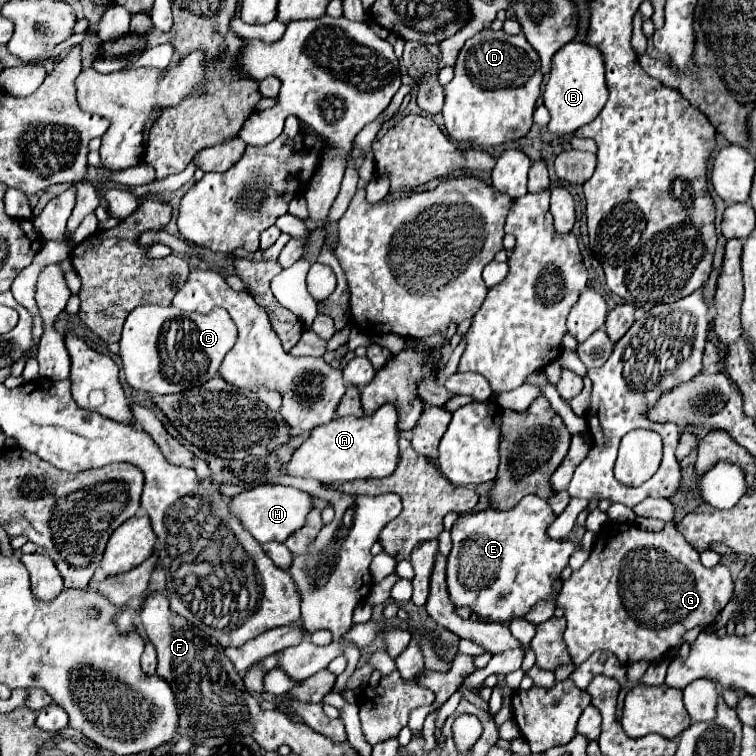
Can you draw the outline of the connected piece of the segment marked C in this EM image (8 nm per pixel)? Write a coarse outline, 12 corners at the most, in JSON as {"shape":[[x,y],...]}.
{"shape":[[152,304],[124,322],[126,382],[174,394],[218,374],[236,342],[224,308]]}

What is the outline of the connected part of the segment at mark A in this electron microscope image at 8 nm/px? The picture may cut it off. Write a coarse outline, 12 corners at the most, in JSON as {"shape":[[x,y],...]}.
{"shape":[[398,412],[312,430],[290,476],[352,482],[398,466]]}

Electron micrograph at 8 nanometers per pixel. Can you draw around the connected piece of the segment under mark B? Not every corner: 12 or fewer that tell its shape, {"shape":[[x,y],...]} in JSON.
{"shape":[[564,44],[542,98],[568,136],[608,100],[602,52]]}

